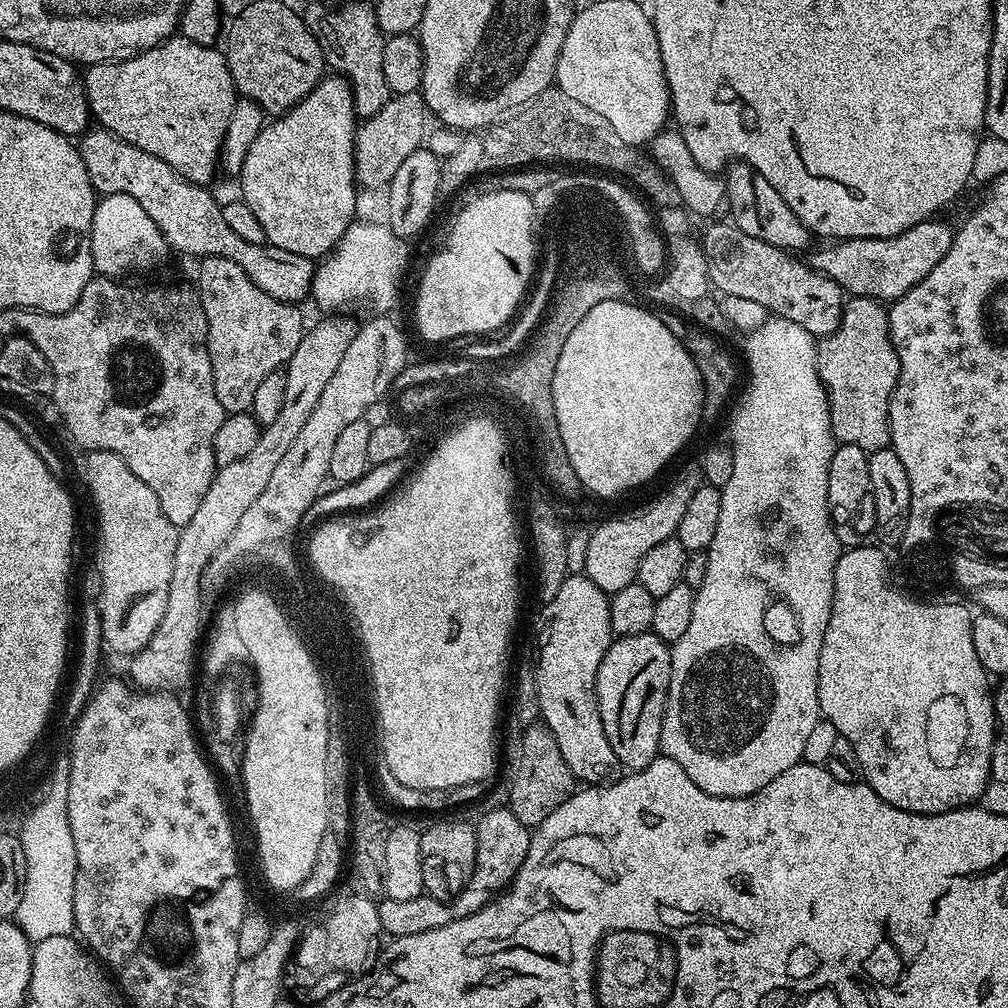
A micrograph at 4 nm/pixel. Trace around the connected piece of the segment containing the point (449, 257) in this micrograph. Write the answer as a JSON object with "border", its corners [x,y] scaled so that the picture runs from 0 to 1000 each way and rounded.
{"border":[[[514,188],[477,189],[475,193],[453,212],[440,247],[430,252],[417,274],[417,287],[413,290],[413,325],[425,337],[452,337],[455,333],[472,335],[475,329],[488,329],[501,320],[500,325],[513,313],[529,281],[528,265],[531,267],[534,262],[534,242],[530,237],[527,193]]]}

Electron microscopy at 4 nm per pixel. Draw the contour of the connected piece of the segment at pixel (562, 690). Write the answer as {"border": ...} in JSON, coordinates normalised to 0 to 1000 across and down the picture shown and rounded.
{"border":[[[565,569],[562,572],[558,581],[554,581],[554,589],[550,589],[550,593],[539,600],[540,624],[536,627],[536,652],[530,660],[532,691],[539,717],[550,728],[550,736],[554,736],[554,744],[558,744],[558,752],[562,752],[562,760],[565,760],[568,771],[572,775],[579,774],[575,776],[583,780],[595,780],[606,775],[612,769],[611,762],[613,763],[613,755],[601,732],[591,695],[593,661],[597,661],[597,653],[609,634],[604,594],[604,588],[589,581],[583,571]]]}

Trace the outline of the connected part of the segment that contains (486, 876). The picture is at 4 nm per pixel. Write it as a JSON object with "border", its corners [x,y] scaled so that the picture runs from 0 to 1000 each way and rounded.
{"border":[[[503,800],[486,803],[477,813],[471,814],[471,818],[474,843],[470,867],[464,878],[448,893],[436,893],[424,887],[399,894],[378,892],[375,897],[378,926],[392,931],[403,927],[423,927],[423,923],[435,923],[435,919],[442,919],[478,903],[507,878],[518,855],[522,855],[522,847],[526,843],[528,825],[525,818],[514,815],[512,809]]]}

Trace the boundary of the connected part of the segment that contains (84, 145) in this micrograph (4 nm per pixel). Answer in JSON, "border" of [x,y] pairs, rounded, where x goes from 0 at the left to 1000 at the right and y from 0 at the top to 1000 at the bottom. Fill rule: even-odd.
{"border":[[[95,125],[78,136],[79,156],[85,165],[85,173],[89,173],[89,181],[96,191],[129,192],[133,200],[138,200],[141,208],[153,216],[153,224],[161,228],[168,247],[180,250],[183,254],[201,256],[228,256],[235,264],[240,264],[252,280],[264,292],[286,302],[294,302],[298,298],[306,298],[310,288],[310,277],[313,271],[311,255],[300,252],[288,252],[288,248],[274,246],[268,241],[253,242],[244,240],[244,236],[236,236],[232,228],[228,228],[224,216],[220,216],[219,199],[214,199],[206,191],[205,186],[189,183],[181,173],[177,173],[161,157],[153,157],[153,153],[145,153],[145,149],[137,149],[137,145],[129,145],[129,141],[118,139],[104,127]]]}

